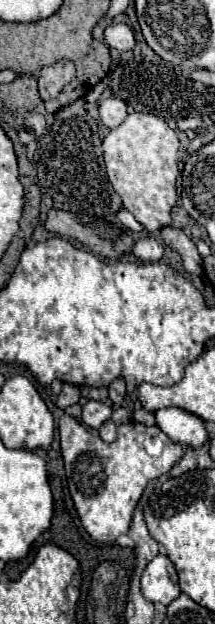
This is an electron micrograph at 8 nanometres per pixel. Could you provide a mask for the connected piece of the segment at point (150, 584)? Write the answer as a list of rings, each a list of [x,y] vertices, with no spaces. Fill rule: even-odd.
[[[156,555],[144,569],[142,595],[152,603],[170,605],[178,595],[178,573],[166,555]]]

